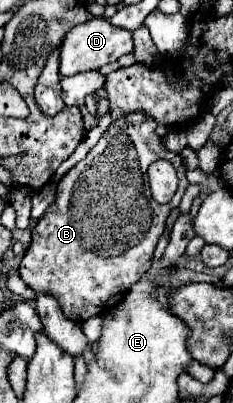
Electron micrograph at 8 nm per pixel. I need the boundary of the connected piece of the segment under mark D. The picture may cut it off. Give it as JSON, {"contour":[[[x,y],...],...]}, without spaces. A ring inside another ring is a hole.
{"contour":[[[95,17],[89,19],[77,27],[73,27],[67,35],[65,41],[61,45],[61,67],[59,73],[65,77],[69,75],[77,75],[83,71],[99,71],[103,65],[115,63],[119,57],[127,55],[133,51],[133,37],[129,31],[119,29],[115,25],[111,25],[105,17]]]}

